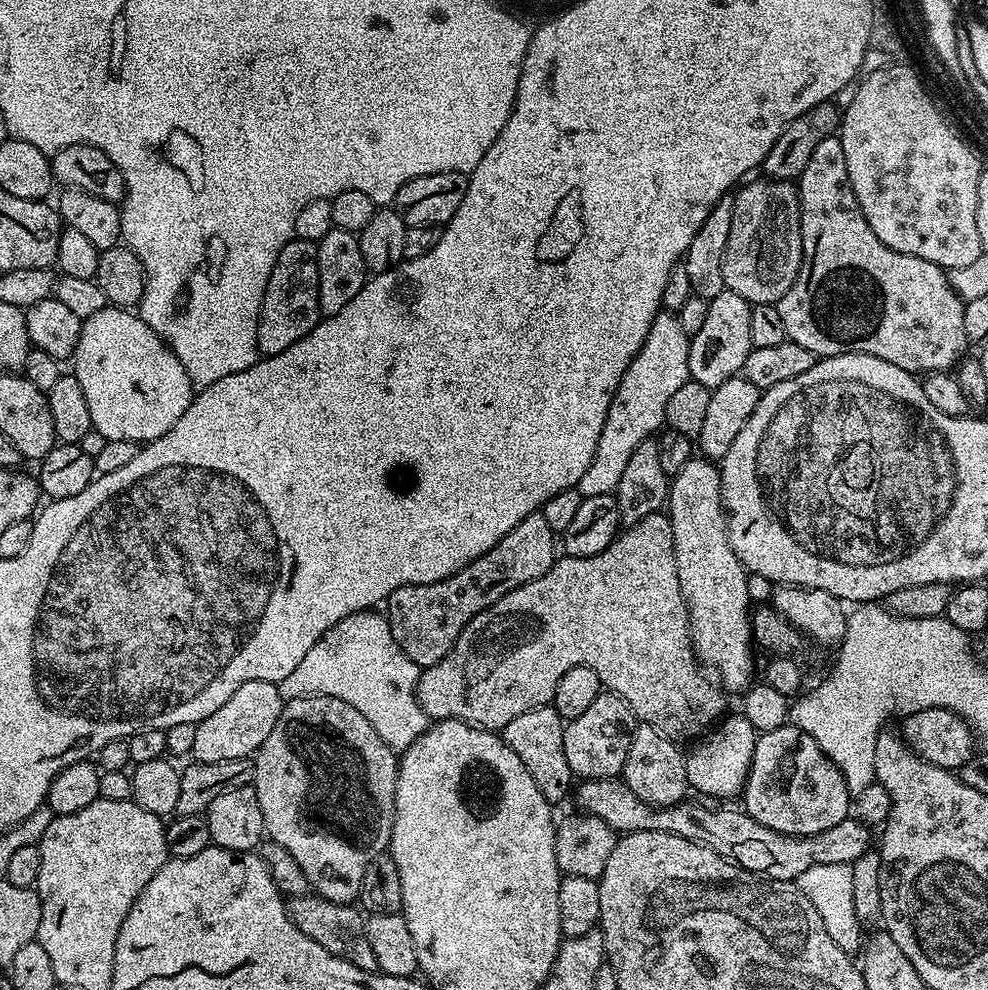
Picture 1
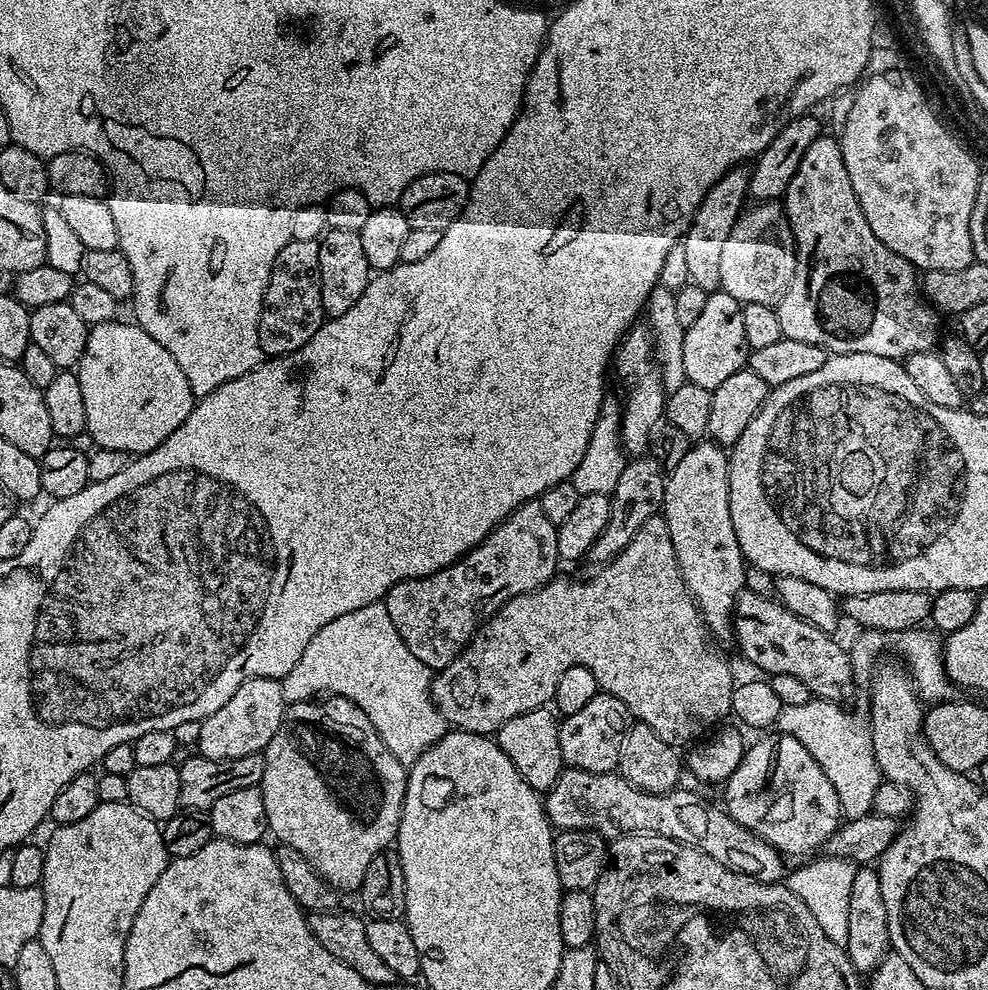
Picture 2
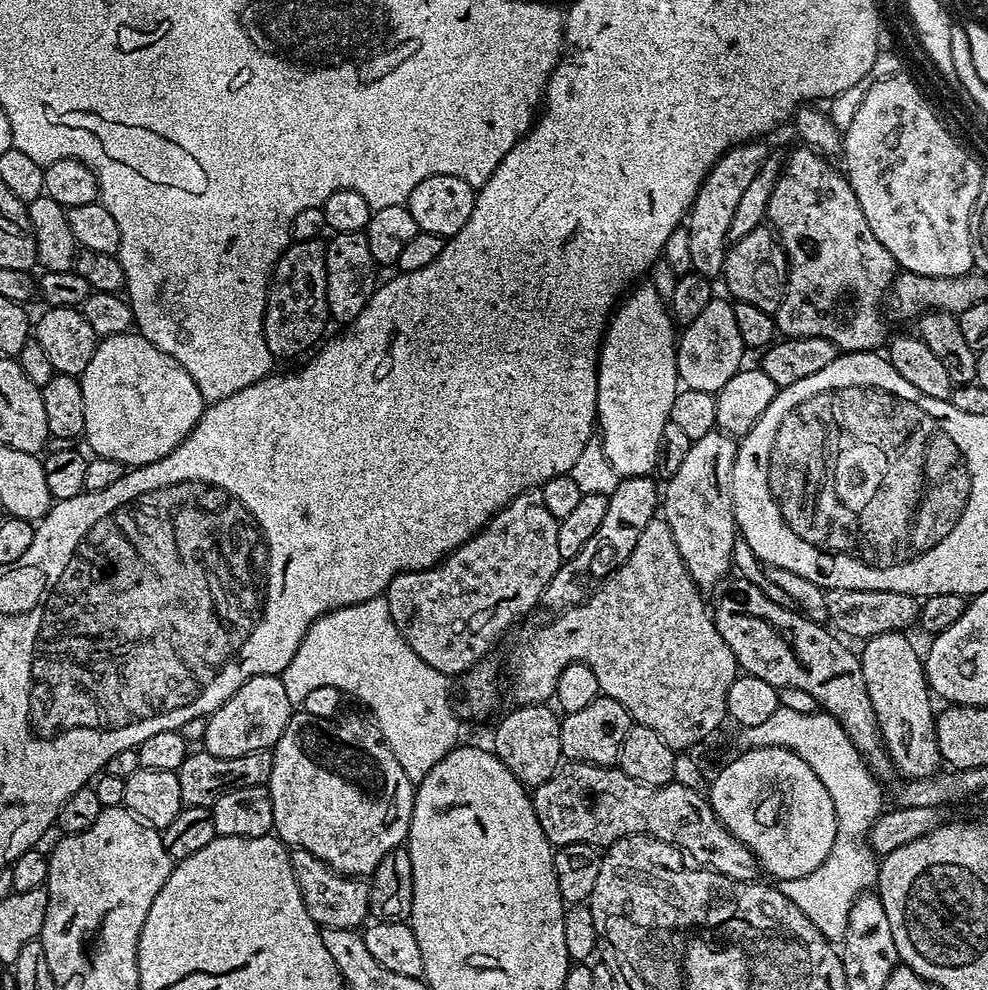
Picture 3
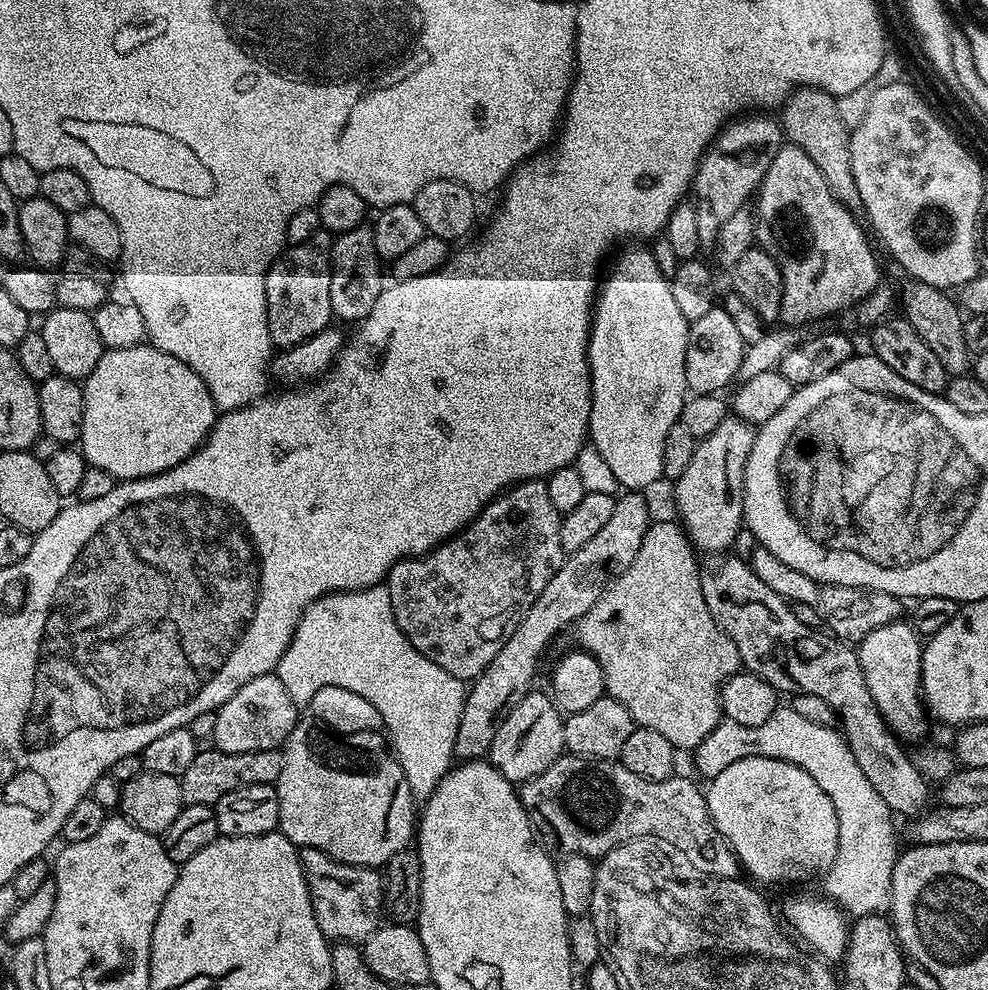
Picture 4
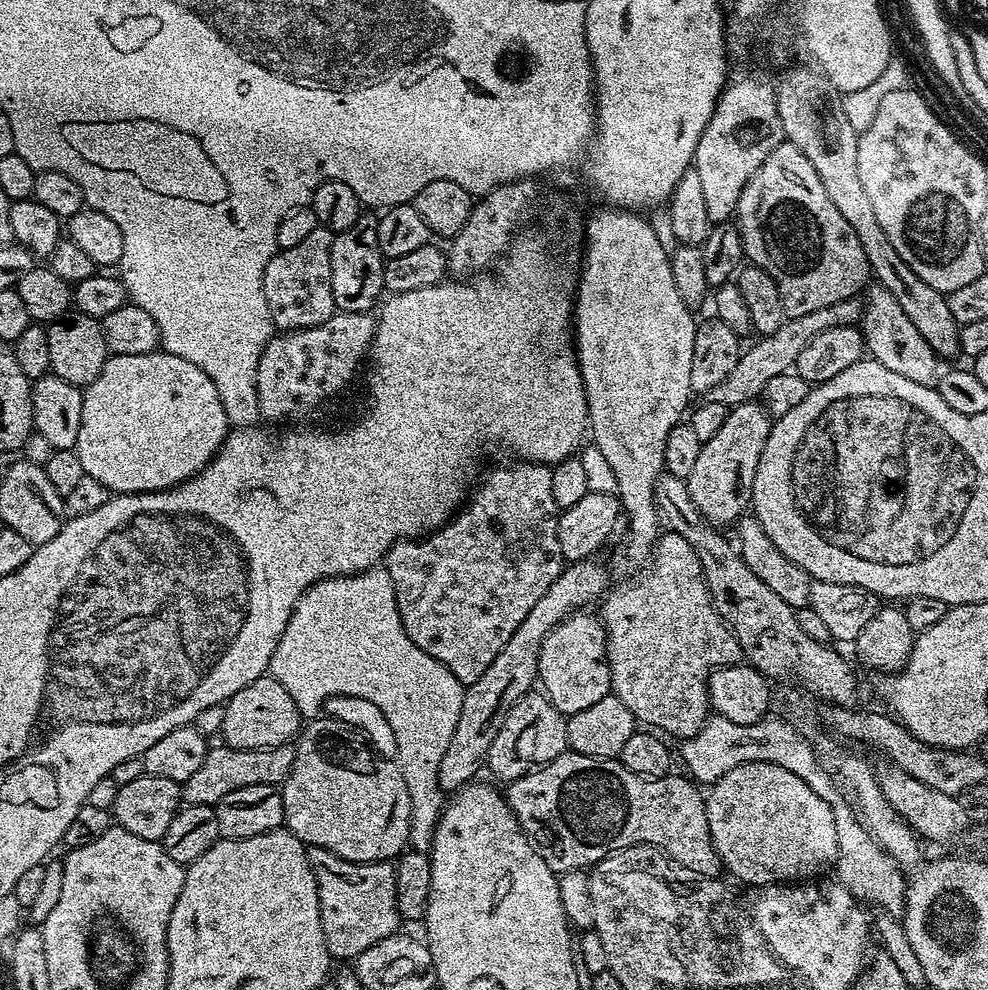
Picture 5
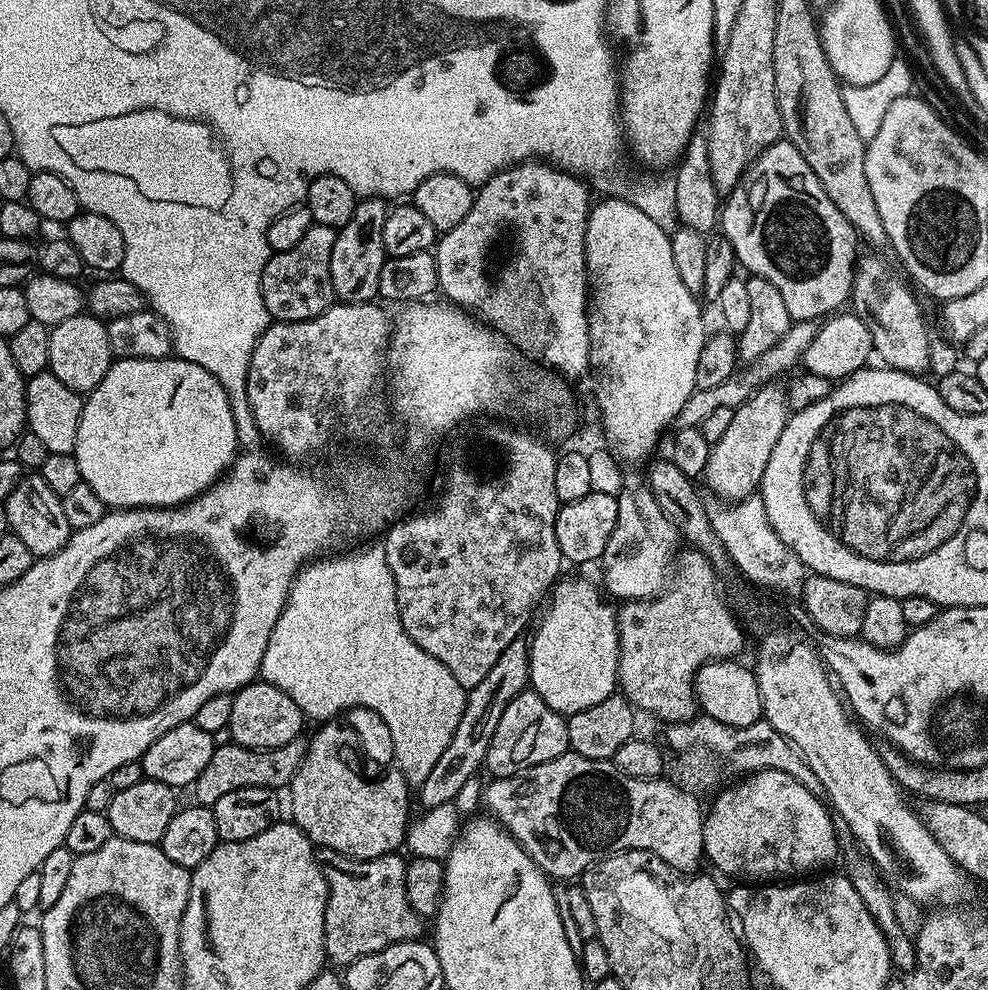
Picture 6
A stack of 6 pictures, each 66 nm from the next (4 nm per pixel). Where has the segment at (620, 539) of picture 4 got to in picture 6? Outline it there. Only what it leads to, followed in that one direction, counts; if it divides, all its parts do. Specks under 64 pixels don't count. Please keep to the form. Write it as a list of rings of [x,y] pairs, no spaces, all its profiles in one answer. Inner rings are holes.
[[[523,639],[515,640],[502,652],[502,658],[494,662],[486,678],[482,678],[478,686],[467,689],[468,701],[464,707],[462,722],[458,722],[458,730],[454,732],[450,746],[446,746],[442,758],[438,758],[434,770],[430,770],[426,782],[418,789],[421,809],[437,808],[455,801],[462,785],[481,771],[479,768],[482,768],[486,754],[490,750],[490,738],[494,738],[494,730],[498,730],[498,721],[501,720],[502,713],[520,692],[529,687],[528,649],[529,645]]]

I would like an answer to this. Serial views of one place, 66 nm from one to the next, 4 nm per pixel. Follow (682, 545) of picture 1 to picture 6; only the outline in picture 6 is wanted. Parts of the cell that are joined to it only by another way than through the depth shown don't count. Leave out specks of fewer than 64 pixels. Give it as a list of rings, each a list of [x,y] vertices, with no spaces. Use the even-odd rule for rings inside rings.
[[[780,382],[757,388],[745,404],[734,409],[730,427],[712,446],[710,458],[704,467],[703,483],[708,483],[711,495],[721,502],[744,500],[759,489],[762,474],[766,474],[766,462],[782,438],[782,430],[790,419],[788,394]]]

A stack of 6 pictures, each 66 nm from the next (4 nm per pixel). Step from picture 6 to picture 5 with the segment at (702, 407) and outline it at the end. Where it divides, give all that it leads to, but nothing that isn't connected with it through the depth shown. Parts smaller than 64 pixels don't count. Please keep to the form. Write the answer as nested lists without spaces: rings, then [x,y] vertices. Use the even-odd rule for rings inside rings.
[[[855,295],[850,299],[843,299],[841,302],[834,302],[830,306],[811,311],[809,314],[785,319],[784,324],[778,330],[768,336],[759,337],[758,342],[749,349],[747,347],[741,353],[738,358],[738,366],[734,366],[734,370],[730,370],[730,375],[723,382],[718,382],[718,386],[714,386],[714,390],[706,393],[706,399],[710,402],[722,402],[729,406],[755,401],[771,380],[795,369],[798,354],[811,339],[816,338],[823,331],[834,329],[837,326],[855,327],[864,317],[865,303],[863,297]]]

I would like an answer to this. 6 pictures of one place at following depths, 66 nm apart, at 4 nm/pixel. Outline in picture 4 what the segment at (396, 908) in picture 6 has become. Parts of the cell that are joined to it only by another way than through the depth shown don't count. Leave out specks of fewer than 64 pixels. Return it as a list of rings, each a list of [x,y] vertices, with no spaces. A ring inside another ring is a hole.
[[[300,848],[300,861],[314,906],[314,918],[329,941],[359,945],[368,939],[375,928],[382,923],[384,912],[384,877],[377,869],[359,868],[353,864],[343,864],[322,850]]]

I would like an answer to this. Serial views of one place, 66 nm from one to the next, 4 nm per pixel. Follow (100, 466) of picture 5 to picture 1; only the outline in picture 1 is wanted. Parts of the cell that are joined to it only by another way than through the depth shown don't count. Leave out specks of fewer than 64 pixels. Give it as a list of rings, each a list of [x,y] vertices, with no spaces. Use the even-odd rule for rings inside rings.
[[[105,306],[98,310],[96,316],[82,321],[80,337],[76,352],[70,357],[71,371],[78,378],[82,390],[88,396],[86,403],[90,409],[92,431],[101,441],[106,440],[135,440],[147,442],[162,438],[182,414],[190,406],[194,389],[186,370],[182,370],[182,362],[169,350],[164,339],[135,311],[126,308]]]

